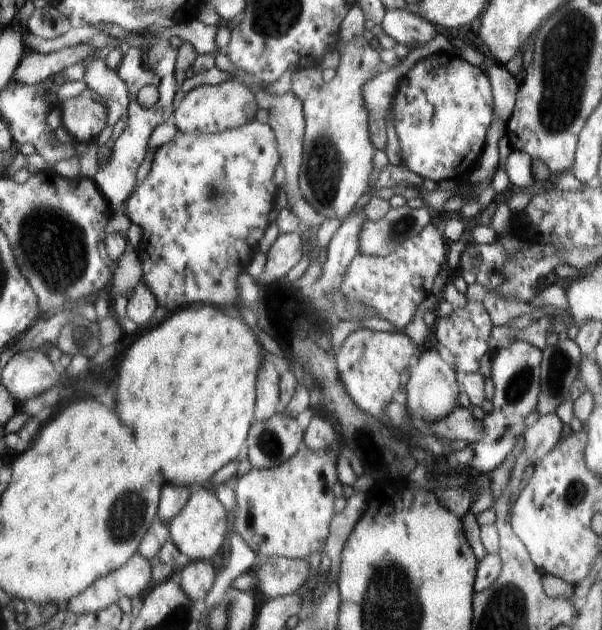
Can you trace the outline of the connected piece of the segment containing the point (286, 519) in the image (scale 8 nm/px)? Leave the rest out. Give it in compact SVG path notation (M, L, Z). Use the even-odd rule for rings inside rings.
M300 449L292 459L288 459L282 465L274 467L274 469L256 469L244 468L244 470L236 477L235 482L232 483L234 494L236 495L236 507L234 507L234 519L232 519L232 529L244 539L249 551L256 554L259 558L262 556L279 556L288 559L300 559L300 561L308 561L308 557L316 551L322 553L324 541L328 537L328 525L330 519L334 515L334 493L332 487L336 483L336 454L332 450L328 451L312 451L310 449Z

